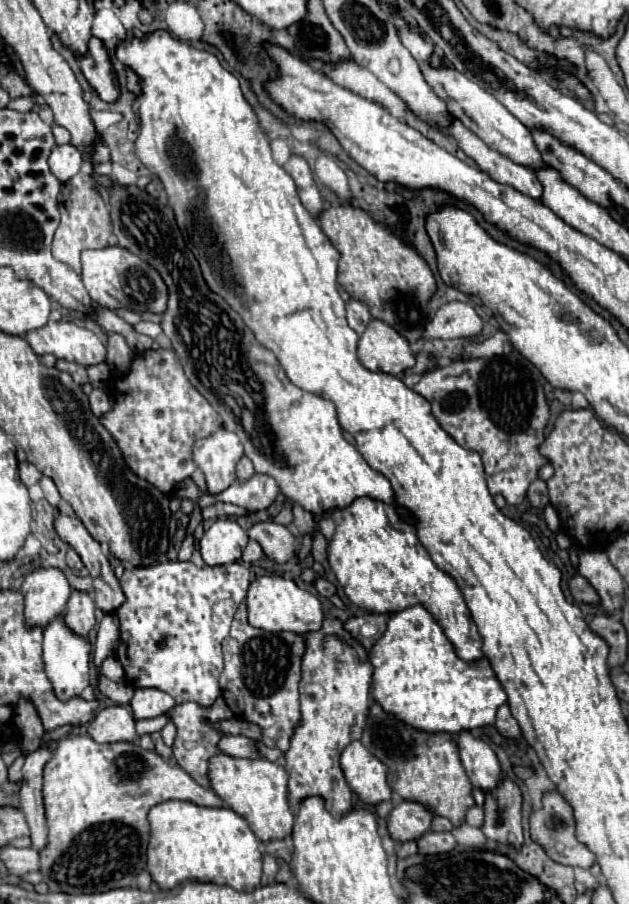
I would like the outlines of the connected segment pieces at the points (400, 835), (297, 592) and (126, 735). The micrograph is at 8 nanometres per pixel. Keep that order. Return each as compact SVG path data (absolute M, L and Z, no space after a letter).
M400 801L388 815L388 833L396 843L416 841L432 821L432 813L416 801Z
M258 577L256 581L250 583L248 589L248 621L252 627L270 631L270 633L278 633L278 631L292 631L292 633L312 633L318 631L322 627L324 621L324 611L322 611L322 603L316 595L312 595L306 589L300 589L294 581L288 581L284 577Z
M112 705L106 709L100 709L94 719L88 723L86 731L88 735L98 743L116 743L116 741L134 741L136 729L134 729L134 717L132 713L122 705Z

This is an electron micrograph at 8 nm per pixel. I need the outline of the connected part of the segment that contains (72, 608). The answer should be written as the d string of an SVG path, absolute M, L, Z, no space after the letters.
M72 591L66 611L64 611L66 627L70 627L70 631L74 631L76 635L88 635L88 631L96 623L94 609L96 609L94 599L88 593Z

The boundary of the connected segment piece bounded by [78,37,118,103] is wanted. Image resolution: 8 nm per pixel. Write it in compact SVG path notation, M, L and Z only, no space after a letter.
M90 37L88 51L84 55L78 55L80 69L92 89L98 93L100 99L112 103L118 99L118 89L114 85L114 75L112 75L112 63L110 57L104 49L104 43L98 37Z

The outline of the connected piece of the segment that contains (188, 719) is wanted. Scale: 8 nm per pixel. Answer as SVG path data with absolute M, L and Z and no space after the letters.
M222 697L216 699L214 705L210 707L200 707L196 703L182 703L182 705L176 705L174 709L168 711L168 715L172 717L174 725L178 727L178 735L176 735L176 741L172 745L172 751L174 751L174 759L178 761L178 765L202 787L210 787L210 781L208 781L208 759L216 753L220 753L218 749L218 741L222 737L222 733L214 731L212 727L208 727L204 723L204 719L210 719L210 721L220 721L220 719L228 719L232 717L232 711L228 709L228 705L224 703Z

